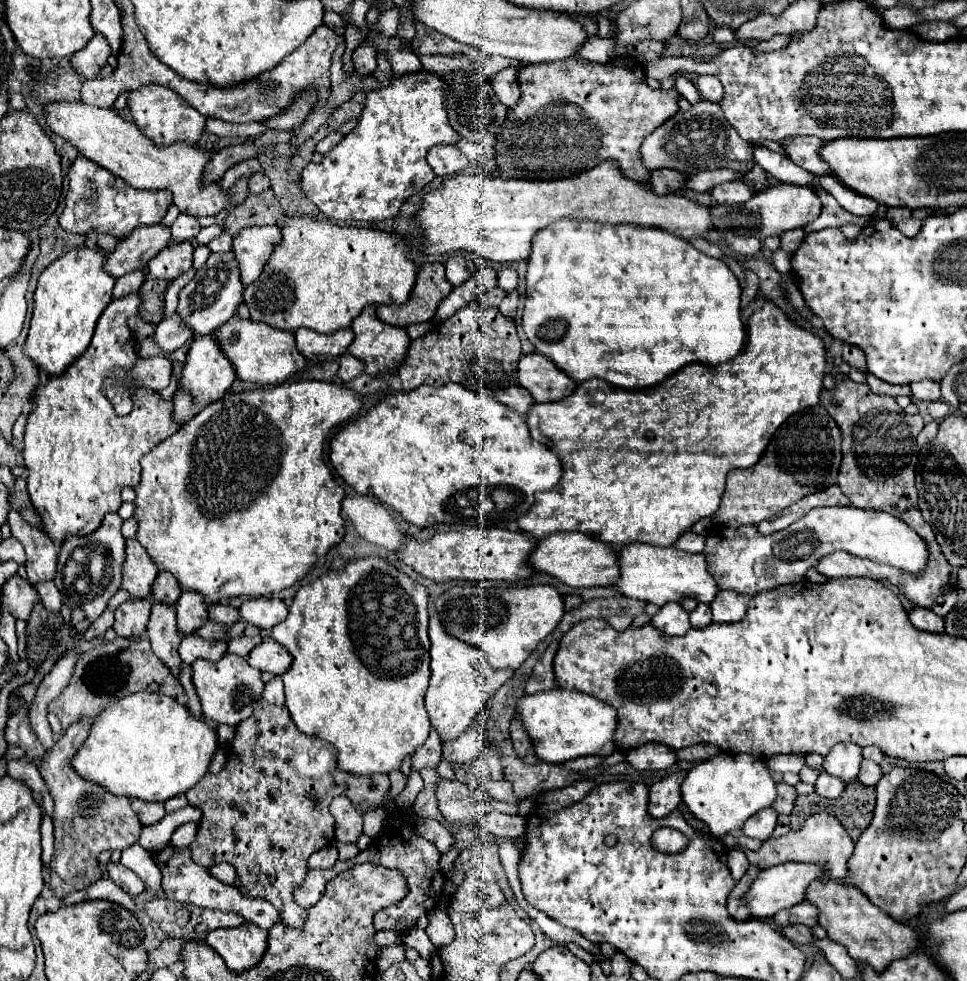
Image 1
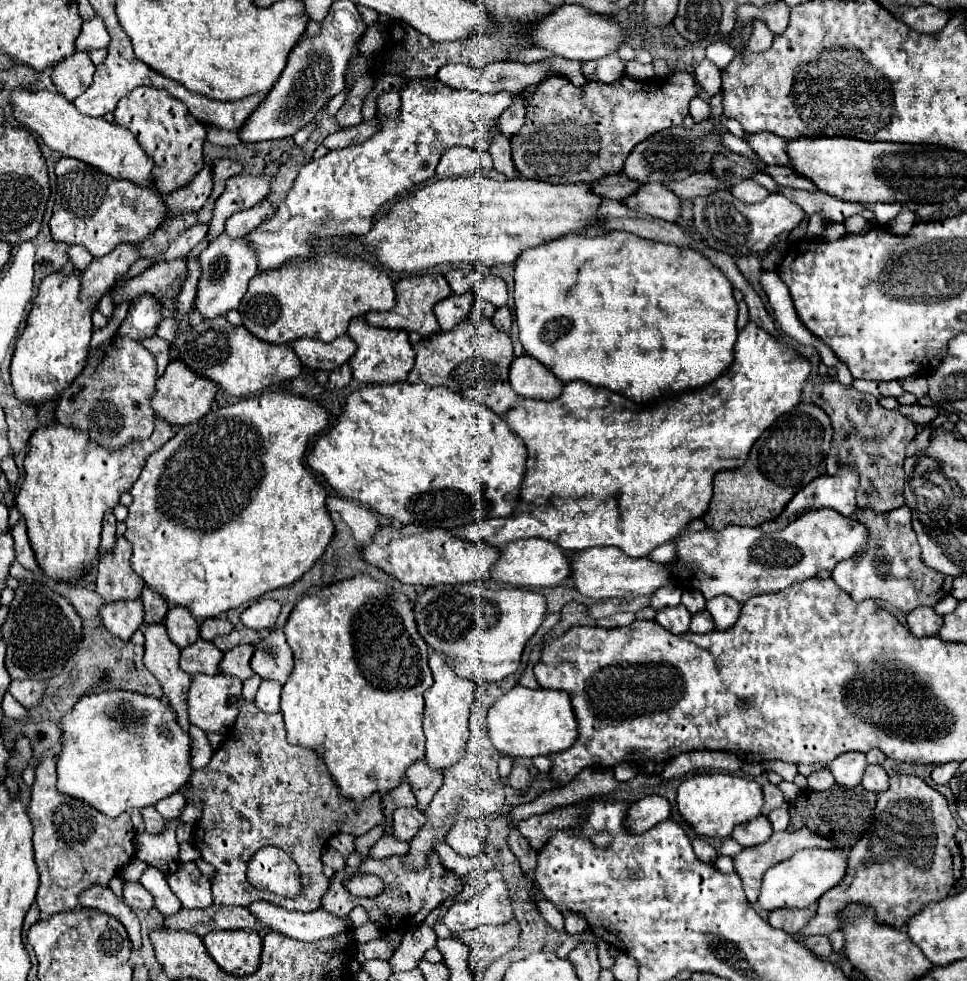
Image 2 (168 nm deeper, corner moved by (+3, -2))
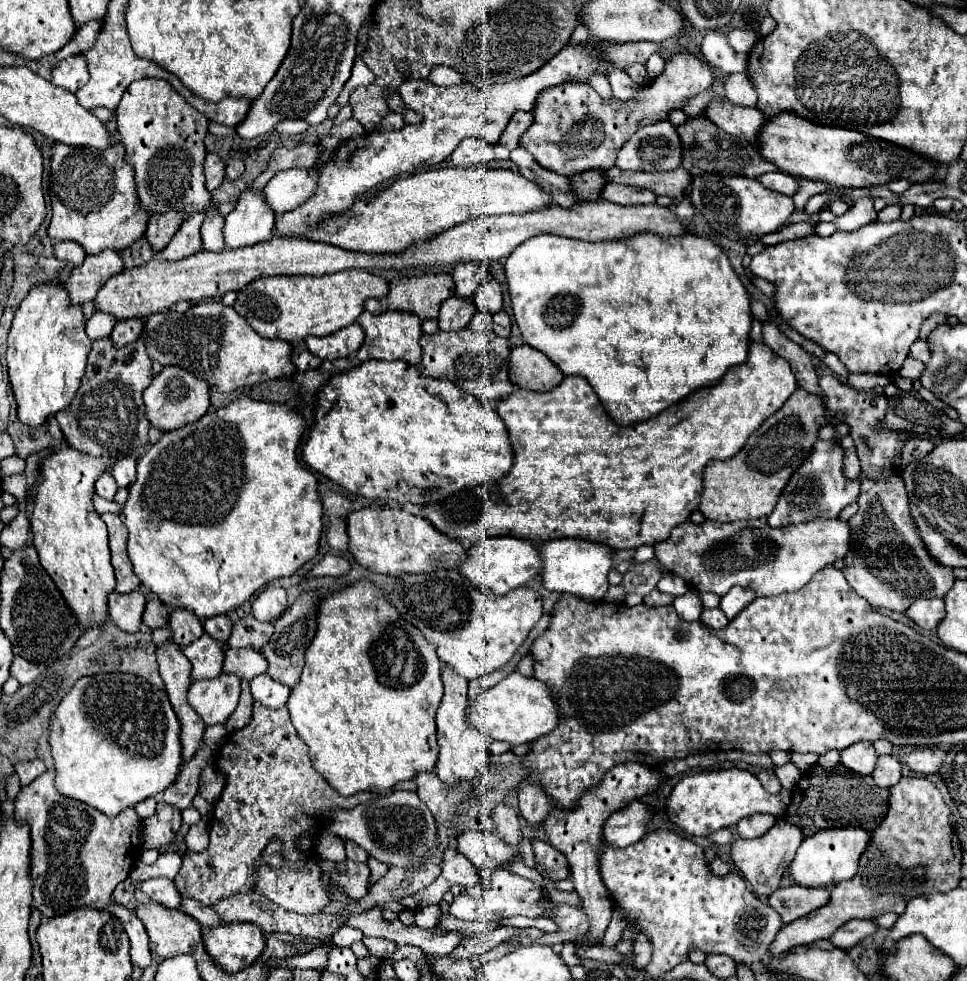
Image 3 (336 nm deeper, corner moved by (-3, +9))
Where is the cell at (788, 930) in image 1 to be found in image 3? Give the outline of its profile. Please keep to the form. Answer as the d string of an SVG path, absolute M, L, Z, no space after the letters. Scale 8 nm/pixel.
M860 919L860 921L848 921L848 923L844 923L842 927L838 927L836 931L834 931L834 935L830 937L830 943L832 945L836 945L836 947L840 947L840 949L850 949L850 947L854 947L860 939L864 939L864 937L868 937L870 933L874 933L876 931L876 925L874 925L874 921L870 921L870 919Z

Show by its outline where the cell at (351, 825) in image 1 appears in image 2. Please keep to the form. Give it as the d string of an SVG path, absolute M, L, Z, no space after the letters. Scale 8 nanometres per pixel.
M334 834L328 842L332 848L336 848L344 858L348 858L354 852L354 836L352 834Z

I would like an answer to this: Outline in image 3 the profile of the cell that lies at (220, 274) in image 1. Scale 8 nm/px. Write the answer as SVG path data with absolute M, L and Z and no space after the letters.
M244 191L236 203L236 209L224 219L224 243L228 249L240 249L258 245L274 237L274 213L264 205L262 193Z

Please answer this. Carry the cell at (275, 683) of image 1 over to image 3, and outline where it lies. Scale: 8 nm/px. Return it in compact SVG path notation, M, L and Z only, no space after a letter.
M262 673L250 681L250 691L256 701L264 703L270 709L286 705L288 695L290 695L290 687L280 685L278 681L272 681L272 677L266 673Z

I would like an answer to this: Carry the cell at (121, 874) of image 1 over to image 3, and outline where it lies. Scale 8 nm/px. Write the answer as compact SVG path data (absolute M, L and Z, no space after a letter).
M162 877L146 879L140 883L140 891L146 893L152 901L166 905L170 909L178 909L178 905L180 905L180 893L174 887L174 883L168 879L162 879Z

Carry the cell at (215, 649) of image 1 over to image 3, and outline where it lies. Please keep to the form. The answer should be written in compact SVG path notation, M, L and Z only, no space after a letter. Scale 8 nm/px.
M208 633L186 645L182 651L192 663L192 679L210 679L222 673L224 645Z

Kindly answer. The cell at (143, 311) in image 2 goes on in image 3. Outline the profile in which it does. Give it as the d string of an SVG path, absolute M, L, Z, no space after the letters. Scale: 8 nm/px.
M124 319L124 321L118 321L114 325L114 329L112 329L112 339L114 339L116 345L124 345L126 341L140 337L142 327L144 327L144 319Z

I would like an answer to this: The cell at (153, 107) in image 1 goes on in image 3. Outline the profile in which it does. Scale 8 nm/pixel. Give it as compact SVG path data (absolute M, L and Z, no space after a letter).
M140 79L134 81L118 109L116 109L116 121L118 121L118 133L120 139L126 147L126 157L128 161L134 165L134 177L136 177L136 185L138 185L138 197L140 203L144 203L144 207L152 213L164 213L168 209L184 209L184 217L206 209L210 203L210 193L204 187L204 159L206 159L206 147L204 147L204 137L208 135L208 119L192 109L192 105L188 105L184 101L184 97L180 97L172 85L168 85L166 81L160 79Z

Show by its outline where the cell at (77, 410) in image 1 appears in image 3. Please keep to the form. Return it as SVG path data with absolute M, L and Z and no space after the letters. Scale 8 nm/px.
M66 445L42 461L40 481L32 487L32 545L82 627L102 625L106 619L106 597L116 585L110 565L108 531L92 501L96 479L108 473L114 461L114 457L92 457Z

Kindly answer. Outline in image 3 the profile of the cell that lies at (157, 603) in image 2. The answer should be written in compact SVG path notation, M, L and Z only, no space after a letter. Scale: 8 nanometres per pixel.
M150 597L144 609L144 617L142 617L144 625L150 629L156 627L166 627L168 625L168 607L164 603L160 603L160 599Z

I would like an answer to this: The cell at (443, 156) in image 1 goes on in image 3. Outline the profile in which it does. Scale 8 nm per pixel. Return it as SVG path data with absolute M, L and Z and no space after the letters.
M464 139L450 155L450 163L454 167L476 167L486 165L494 159L492 145L482 139Z

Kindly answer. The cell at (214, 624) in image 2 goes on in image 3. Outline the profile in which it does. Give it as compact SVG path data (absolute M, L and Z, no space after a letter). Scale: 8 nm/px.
M228 615L210 617L204 621L204 629L208 635L212 635L214 639L220 639L226 645L226 639L230 637L230 631L232 631L232 621L228 619Z

